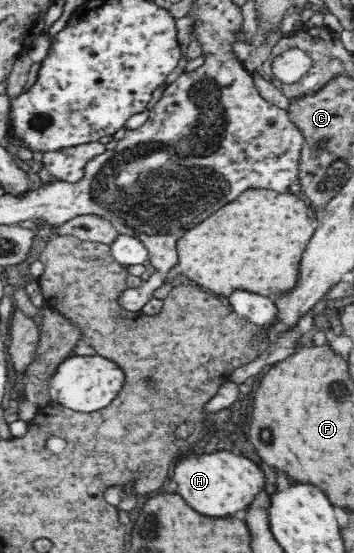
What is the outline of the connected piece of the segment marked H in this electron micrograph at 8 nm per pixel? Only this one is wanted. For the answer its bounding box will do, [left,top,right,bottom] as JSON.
[173,450,265,517]

